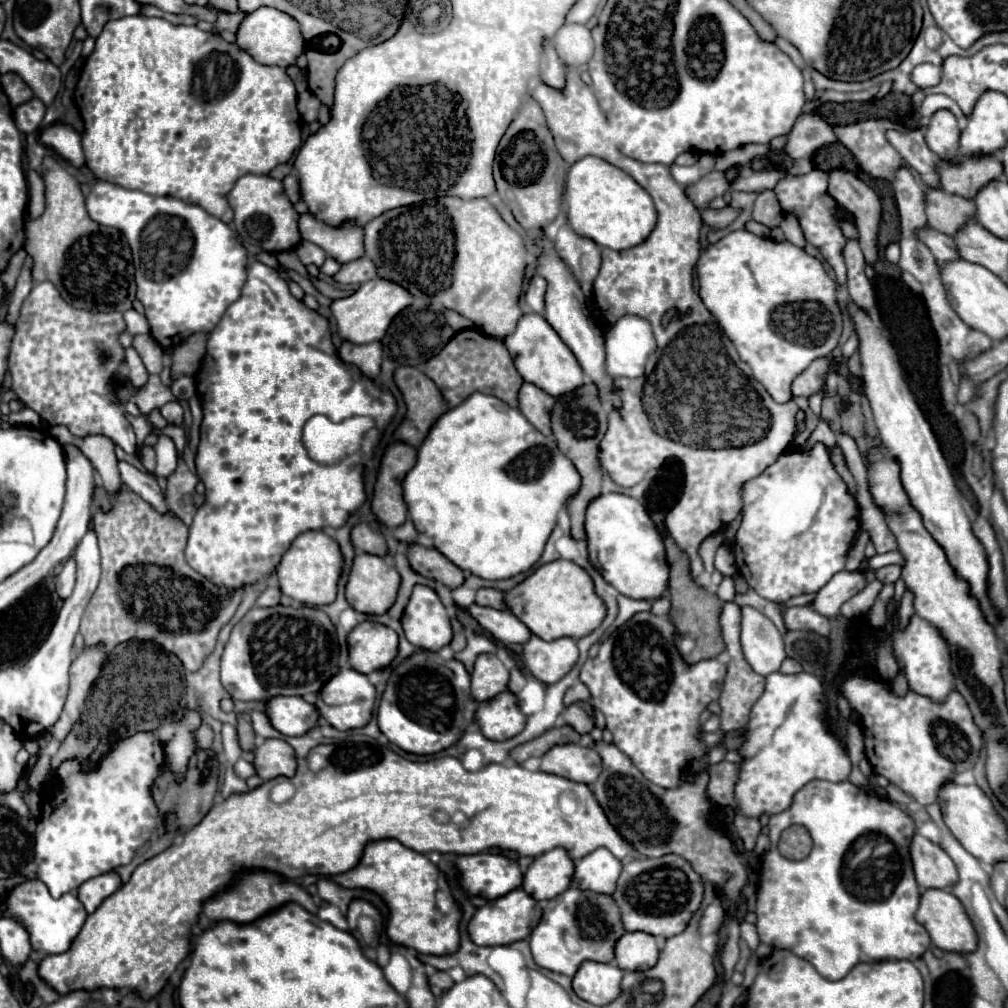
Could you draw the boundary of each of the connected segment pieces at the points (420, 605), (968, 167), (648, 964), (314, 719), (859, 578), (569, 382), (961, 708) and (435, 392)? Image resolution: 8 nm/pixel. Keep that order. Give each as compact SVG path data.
M429 586L413 588L401 622L407 640L423 650L437 652L453 638L449 614L435 590Z
M973 156L965 158L959 166L943 162L939 174L945 192L973 200L973 196L977 196L977 188L983 188L989 180L1003 176L1003 168L997 156Z
M627 932L615 946L615 962L625 970L649 970L659 960L657 938L647 932Z
M277 696L267 702L271 724L285 736L303 736L319 726L319 712L301 696Z
M841 570L837 572L837 576L833 576L833 580L829 580L829 584L825 584L825 588L817 592L813 600L813 608L827 618L837 616L843 602L847 602L857 592L861 592L865 586L867 586L865 572Z
M525 314L515 332L505 338L505 346L511 352L519 374L525 382L537 384L541 390L549 392L553 398L563 396L565 392L573 392L573 388L581 388L585 384L585 376L577 358L567 348L567 344L557 336L557 332L547 324L547 320L539 314Z
M863 674L847 676L841 682L841 690L863 716L865 754L875 774L885 776L891 784L911 794L921 806L937 802L941 786L955 780L959 772L971 770L979 760L981 730L973 724L973 714L959 692L951 692L945 704L935 704L911 690L905 698L897 698L887 684Z
M399 366L395 370L395 382L407 402L407 418L397 428L395 436L415 448L419 448L441 414L449 408L439 392L439 388L413 366Z

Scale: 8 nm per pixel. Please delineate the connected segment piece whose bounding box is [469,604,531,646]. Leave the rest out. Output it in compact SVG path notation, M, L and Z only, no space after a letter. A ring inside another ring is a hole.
M477 604L469 606L469 614L485 628L487 634L491 634L497 642L501 644L525 644L531 638L529 628L517 616L513 616L507 610L493 610L493 608L483 608Z

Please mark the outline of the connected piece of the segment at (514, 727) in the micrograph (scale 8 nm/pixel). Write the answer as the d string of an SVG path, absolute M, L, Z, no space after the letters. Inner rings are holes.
M501 692L493 700L481 702L477 722L481 732L491 740L507 740L525 728L527 716L519 710L517 698L511 692Z

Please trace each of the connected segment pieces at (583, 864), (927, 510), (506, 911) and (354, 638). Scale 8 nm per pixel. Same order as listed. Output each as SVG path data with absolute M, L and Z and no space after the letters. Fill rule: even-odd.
M597 848L595 852L577 860L573 882L583 890L613 894L621 868L621 860L617 860L607 848Z
M853 306L851 316L855 322L855 330L859 332L859 352L861 352L861 364L863 364L863 388L865 388L865 396L871 404L875 426L877 426L879 436L883 440L885 452L893 460L897 460L897 464L901 468L901 484L909 496L909 502L921 514L921 520L923 520L927 532L945 550L947 560L949 560L951 568L955 570L955 576L969 584L969 592L973 598L977 598L985 620L991 626L997 626L999 614L987 596L989 562L987 562L985 548L977 540L977 536L973 534L971 520L965 514L965 508L961 504L953 474L947 466L947 460L943 458L939 442L937 442L929 422L925 420L923 412L919 410L915 396L905 386L905 380L903 380L899 364L897 364L897 352L893 350L891 342L887 342L881 328L877 328L873 324L873 320L867 312Z
M511 890L509 894L487 902L483 908L477 910L469 924L471 940L479 946L501 946L501 944L513 944L517 940L525 940L531 934L531 914L535 908L535 900L523 890Z
M363 622L347 636L349 664L363 674L387 668L399 648L399 636L395 630L379 622Z

